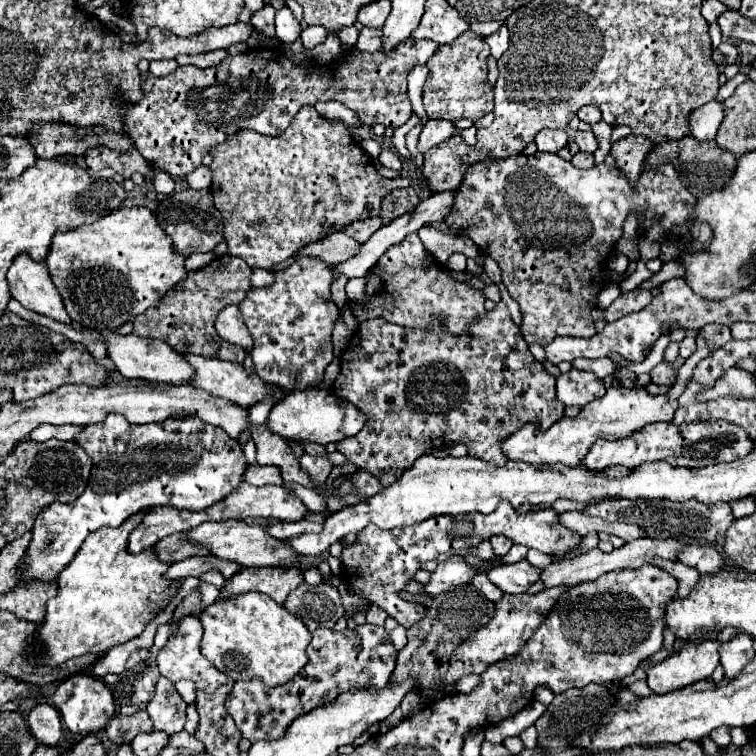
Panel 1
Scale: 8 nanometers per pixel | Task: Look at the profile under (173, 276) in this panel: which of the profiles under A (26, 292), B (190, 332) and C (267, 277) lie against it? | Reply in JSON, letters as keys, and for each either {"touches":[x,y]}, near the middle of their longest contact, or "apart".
{"A":{"touches":[57,290]},"B":{"touches":[161,297]},"C":"apart"}

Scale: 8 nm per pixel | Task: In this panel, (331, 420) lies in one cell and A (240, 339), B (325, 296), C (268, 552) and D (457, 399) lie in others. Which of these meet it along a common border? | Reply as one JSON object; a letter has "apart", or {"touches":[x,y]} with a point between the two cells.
{"A":"apart","B":{"touches":[302,390]},"C":"apart","D":{"touches":[356,408]}}

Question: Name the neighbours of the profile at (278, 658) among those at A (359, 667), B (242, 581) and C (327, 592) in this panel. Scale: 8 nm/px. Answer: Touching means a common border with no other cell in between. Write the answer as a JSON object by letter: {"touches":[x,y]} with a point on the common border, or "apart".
{"A":{"touches":[290,679]},"B":{"touches":[253,591]},"C":{"touches":[297,617]}}

